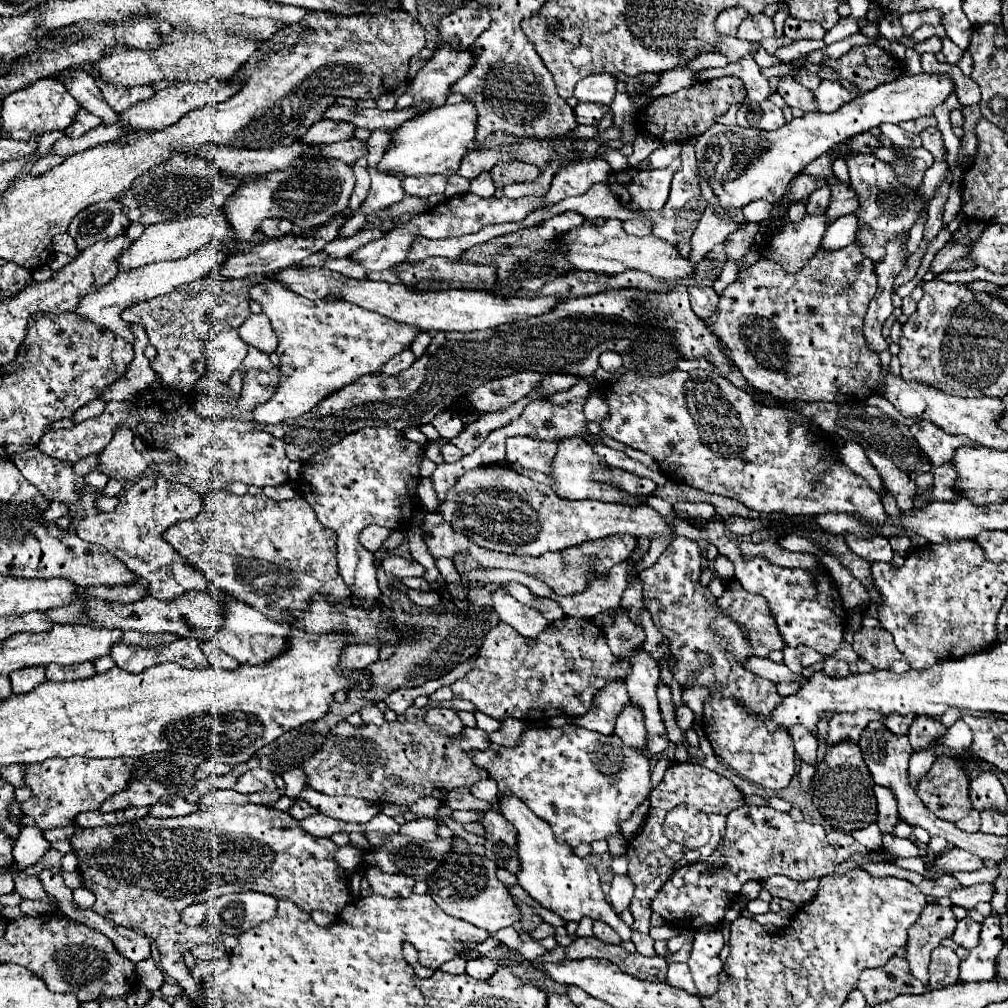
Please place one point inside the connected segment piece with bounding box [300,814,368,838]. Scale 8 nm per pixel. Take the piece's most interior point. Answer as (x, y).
(322, 826)

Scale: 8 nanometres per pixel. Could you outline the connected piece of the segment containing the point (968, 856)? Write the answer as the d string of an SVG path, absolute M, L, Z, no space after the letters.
M950 848L948 852L944 852L936 862L934 862L934 868L930 868L928 872L934 874L934 872L946 872L946 874L954 874L958 870L978 870L982 868L984 862L982 858L978 858L976 854L968 852L968 850L962 850L962 848Z

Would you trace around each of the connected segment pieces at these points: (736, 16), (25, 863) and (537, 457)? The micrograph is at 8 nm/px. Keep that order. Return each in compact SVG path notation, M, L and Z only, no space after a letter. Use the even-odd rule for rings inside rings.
M734 6L734 8L726 8L718 18L716 18L716 30L720 34L730 34L736 36L736 30L742 22L742 18L746 18L746 10L742 10L742 6Z
M22 826L20 838L14 846L14 864L18 870L24 870L36 864L48 850L50 844L44 840L42 830L38 830L38 826Z
M512 436L506 440L506 460L520 464L524 468L534 468L534 470L540 470L544 474L550 474L552 472L552 460L554 460L552 456L556 456L556 446L560 440L562 438L546 440L546 442L534 442L528 436Z

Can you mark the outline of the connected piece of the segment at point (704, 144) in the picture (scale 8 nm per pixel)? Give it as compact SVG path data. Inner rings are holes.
M920 72L914 76L900 76L890 84L882 84L876 90L854 98L836 112L808 112L802 118L794 118L784 124L782 130L764 132L714 124L696 142L698 174L710 184L714 196L718 198L718 206L724 210L742 208L754 200L768 200L770 204L776 204L782 200L786 182L798 176L818 156L830 152L832 146L838 146L854 134L866 132L882 122L898 124L920 116L932 116L934 108L952 92L954 82L950 76Z

